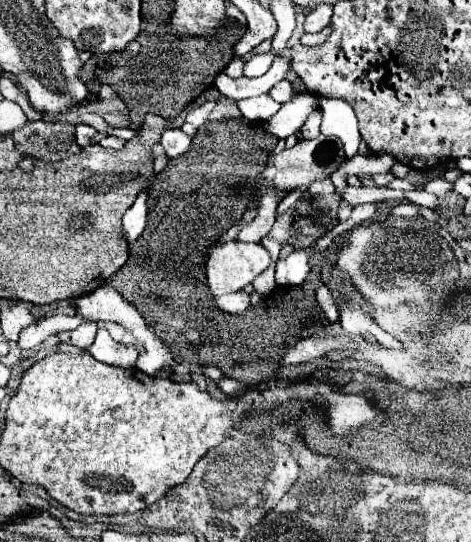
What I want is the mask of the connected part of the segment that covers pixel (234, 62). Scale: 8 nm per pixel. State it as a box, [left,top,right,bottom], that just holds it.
[224,56,243,78]

